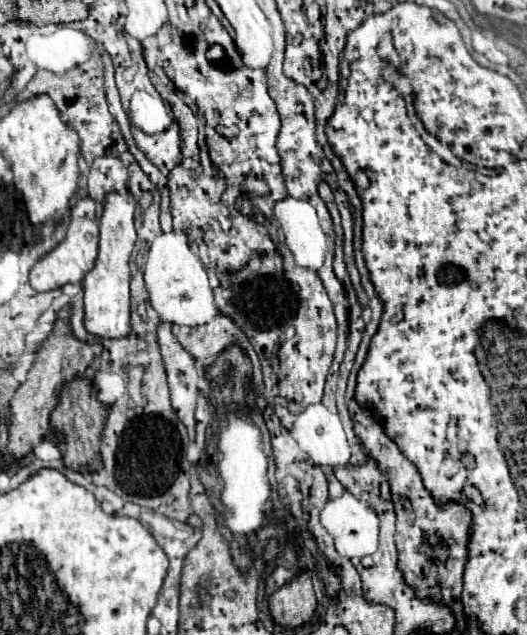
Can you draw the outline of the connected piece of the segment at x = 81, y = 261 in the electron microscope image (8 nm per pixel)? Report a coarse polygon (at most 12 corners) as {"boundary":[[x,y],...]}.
{"boundary":[[78,199],[66,237],[30,271],[36,291],[80,283],[98,255],[94,201]]}

